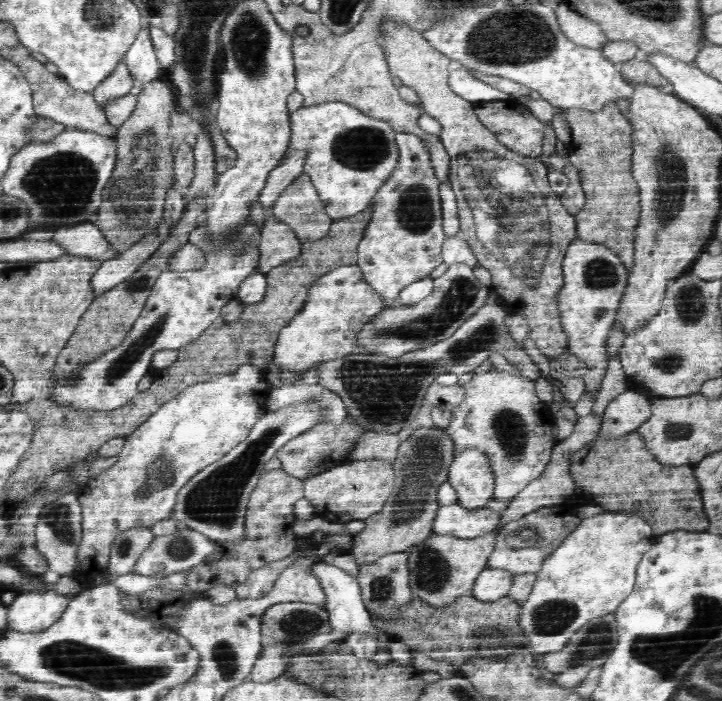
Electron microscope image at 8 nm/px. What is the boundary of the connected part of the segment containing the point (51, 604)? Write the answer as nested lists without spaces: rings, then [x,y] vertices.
[[[18,591],[6,603],[8,626],[16,632],[42,632],[64,615],[70,598],[54,591],[43,593]]]

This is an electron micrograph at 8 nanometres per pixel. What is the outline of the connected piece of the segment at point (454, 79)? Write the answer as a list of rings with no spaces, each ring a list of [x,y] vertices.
[[[464,68],[450,71],[448,82],[450,88],[458,96],[469,100],[473,104],[478,104],[480,101],[505,100],[510,97],[508,93],[472,77],[470,71]]]

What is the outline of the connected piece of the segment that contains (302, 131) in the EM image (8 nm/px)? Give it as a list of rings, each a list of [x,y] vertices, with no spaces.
[[[340,101],[302,105],[291,114],[290,120],[290,149],[308,151],[303,172],[310,175],[332,220],[366,210],[399,159],[395,129],[385,120],[370,118]]]

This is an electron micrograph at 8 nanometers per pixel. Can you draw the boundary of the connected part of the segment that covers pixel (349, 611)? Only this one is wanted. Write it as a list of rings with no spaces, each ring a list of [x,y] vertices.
[[[318,561],[314,566],[312,566],[312,573],[314,576],[320,579],[320,585],[324,589],[324,596],[327,597],[327,604],[324,604],[324,608],[328,611],[328,616],[330,618],[330,624],[332,625],[332,632],[326,635],[316,635],[312,638],[308,638],[306,642],[295,643],[295,646],[299,646],[301,650],[306,650],[310,652],[322,651],[322,648],[328,646],[330,642],[344,641],[345,638],[351,633],[370,633],[372,637],[376,637],[378,641],[378,649],[386,648],[389,650],[389,640],[390,636],[380,630],[373,622],[369,615],[368,610],[364,606],[364,601],[362,601],[362,595],[360,594],[360,585],[358,585],[357,577],[350,575],[338,567],[330,566],[326,562]]]

